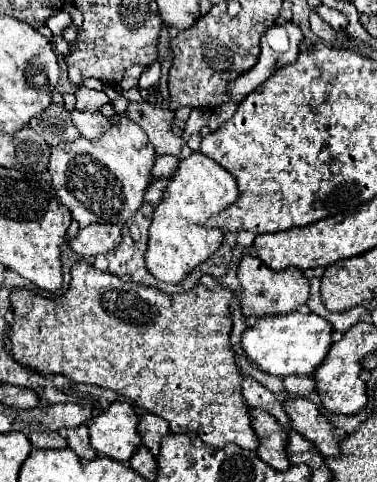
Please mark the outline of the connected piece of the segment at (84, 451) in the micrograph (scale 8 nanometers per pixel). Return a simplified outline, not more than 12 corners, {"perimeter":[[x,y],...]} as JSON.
{"perimeter":[[87,425],[61,429],[81,459],[95,459],[97,453],[89,443]]}

